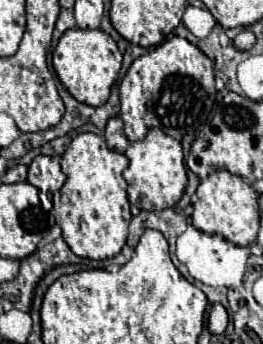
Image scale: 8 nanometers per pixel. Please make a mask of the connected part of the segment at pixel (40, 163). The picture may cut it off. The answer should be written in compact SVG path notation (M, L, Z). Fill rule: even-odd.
M38 155L28 166L27 181L40 191L54 193L64 185L64 179L66 177L60 167L59 155Z

